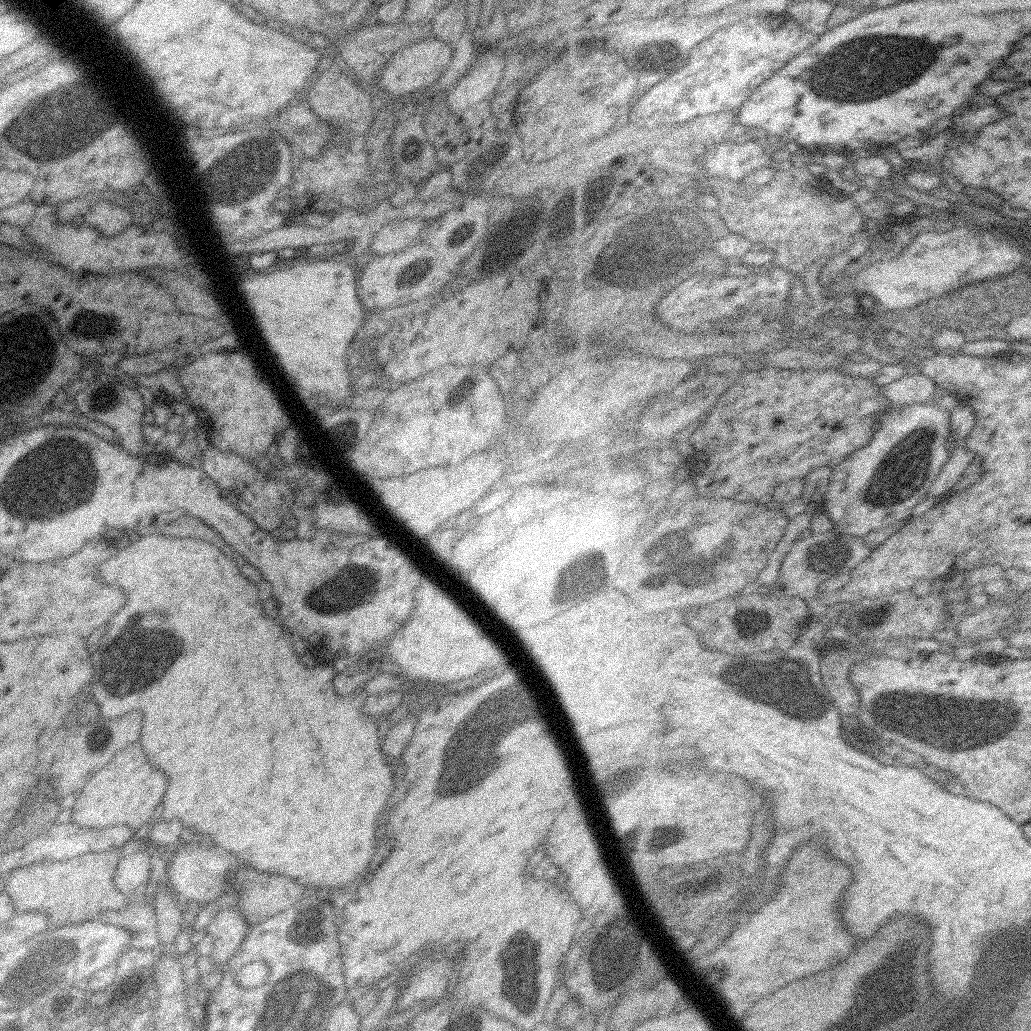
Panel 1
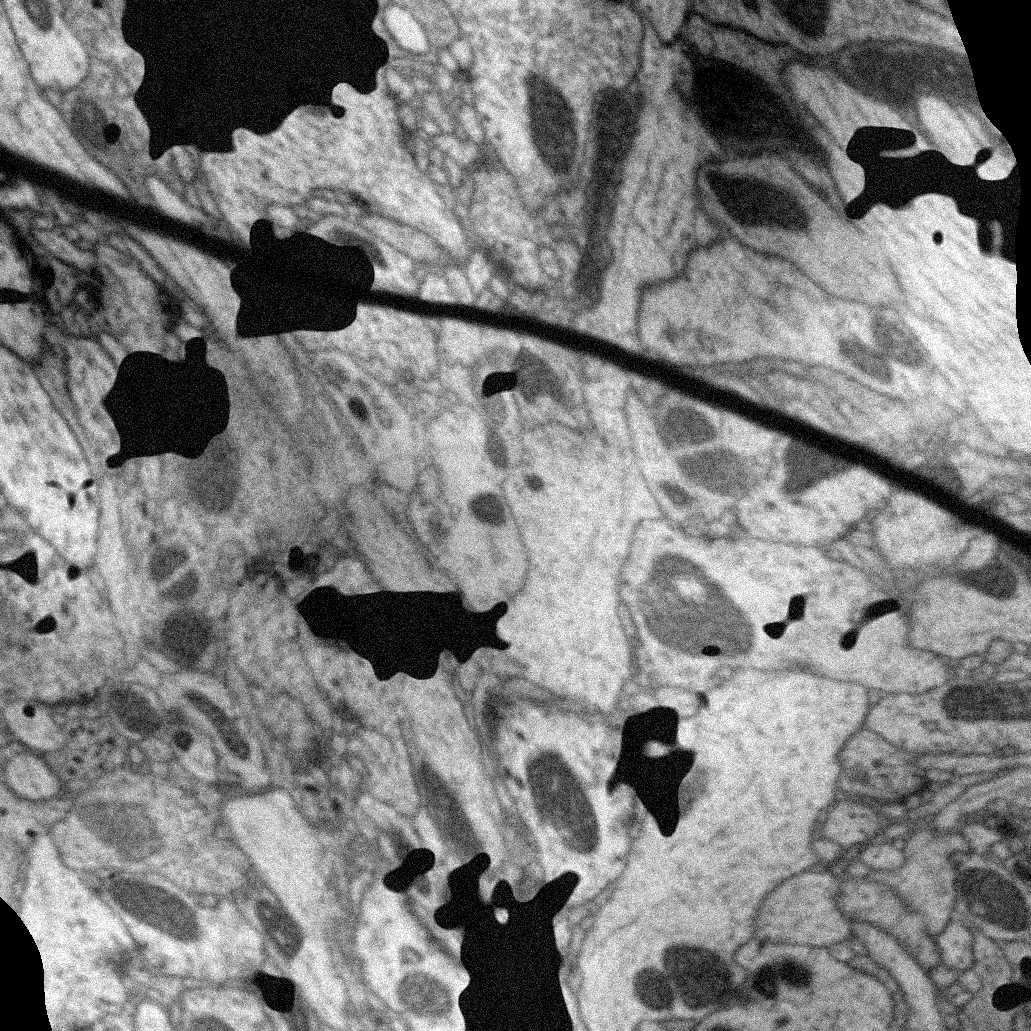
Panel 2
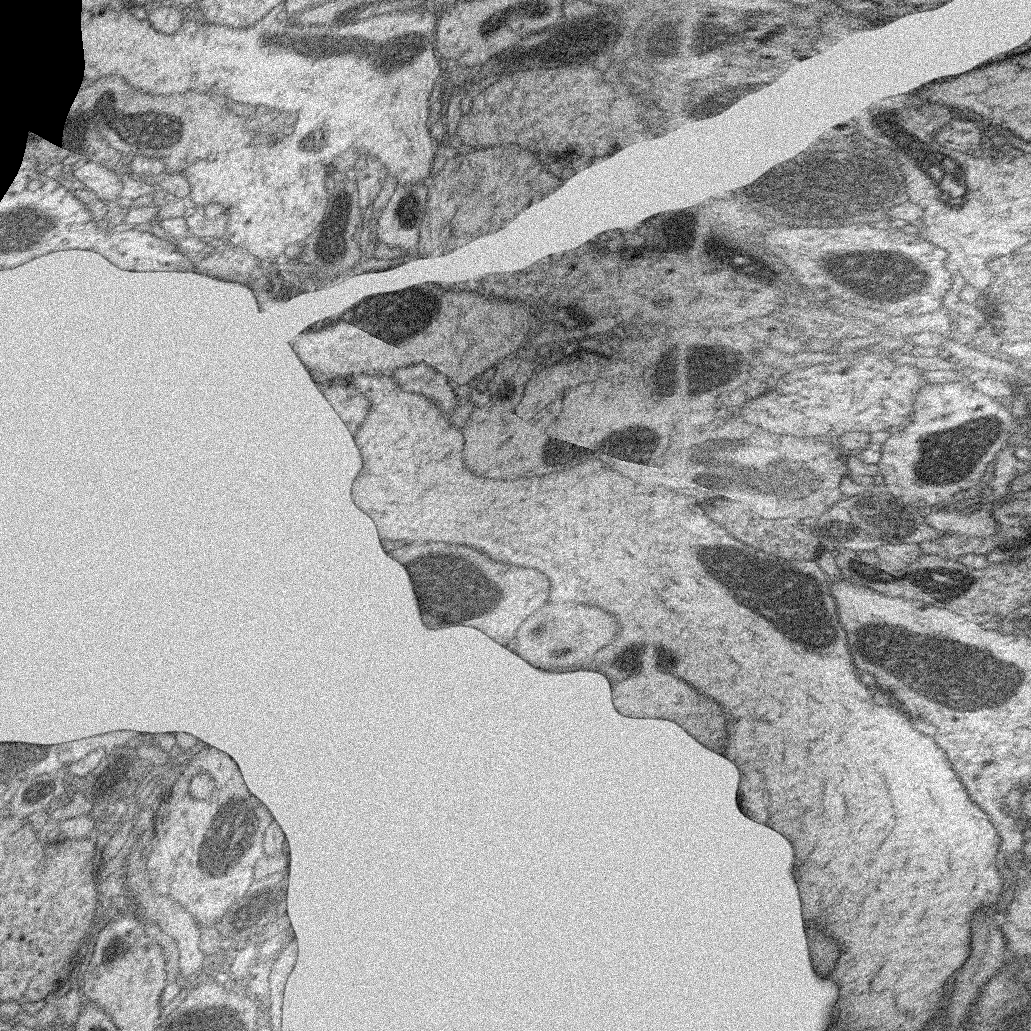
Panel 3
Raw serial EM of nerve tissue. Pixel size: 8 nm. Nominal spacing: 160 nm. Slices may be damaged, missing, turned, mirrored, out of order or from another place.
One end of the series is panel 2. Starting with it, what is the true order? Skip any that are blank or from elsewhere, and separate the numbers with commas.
2, 1, 3

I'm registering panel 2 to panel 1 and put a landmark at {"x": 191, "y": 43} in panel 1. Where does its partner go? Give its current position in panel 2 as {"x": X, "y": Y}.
{"x": 53, "y": 977}

